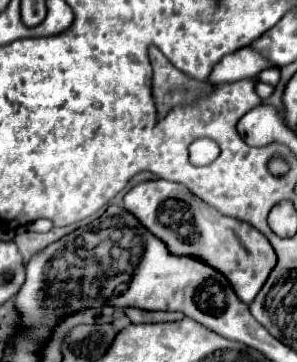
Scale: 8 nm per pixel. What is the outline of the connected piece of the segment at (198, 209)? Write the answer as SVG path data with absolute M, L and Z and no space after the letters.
M164 179L139 183L124 196L124 208L136 215L140 223L144 223L144 227L148 227L156 237L164 239L172 253L200 255L200 259L212 263L212 267L218 267L218 271L224 271L236 295L240 295L244 303L254 301L254 297L258 295L276 265L276 251L260 231L256 231L254 227L250 231L250 225L244 221L224 215L220 217L214 207L206 205L202 199L192 195L182 183Z

